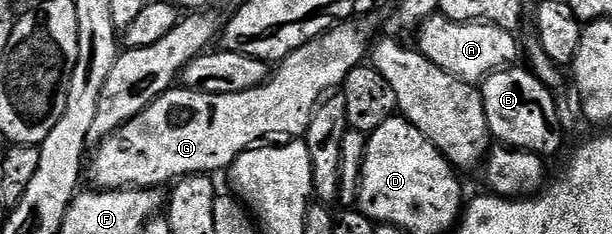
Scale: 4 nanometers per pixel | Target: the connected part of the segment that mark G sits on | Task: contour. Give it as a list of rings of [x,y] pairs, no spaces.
[[[363,23],[336,24],[321,36],[297,47],[297,51],[283,58],[276,68],[280,69],[276,73],[274,70],[264,85],[253,87],[253,91],[241,91],[237,95],[209,95],[182,87],[168,89],[153,104],[145,107],[145,111],[126,121],[104,141],[98,142],[99,154],[95,158],[92,156],[89,161],[89,177],[91,173],[100,190],[159,189],[192,175],[215,175],[218,169],[230,170],[245,150],[254,149],[268,139],[302,138],[324,96],[338,90],[346,76],[364,64],[369,45],[367,29],[359,24]]]

